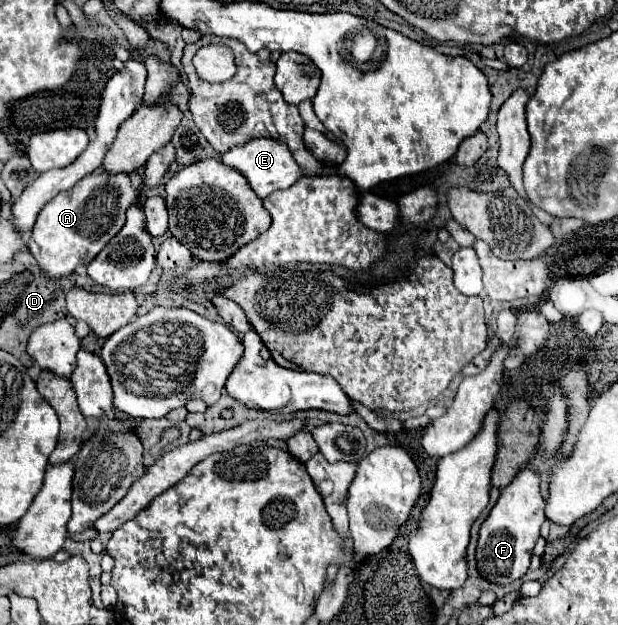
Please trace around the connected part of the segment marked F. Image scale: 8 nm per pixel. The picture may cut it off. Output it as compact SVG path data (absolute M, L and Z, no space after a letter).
M534 460L520 470L520 474L502 490L498 502L494 504L494 508L490 510L488 518L482 522L480 526L480 534L478 534L478 546L476 546L476 568L478 574L492 582L492 584L512 584L514 580L522 578L530 566L530 558L532 558L532 550L536 540L540 538L540 526L544 524L544 498L540 498L540 490L538 490L538 472L534 470Z

